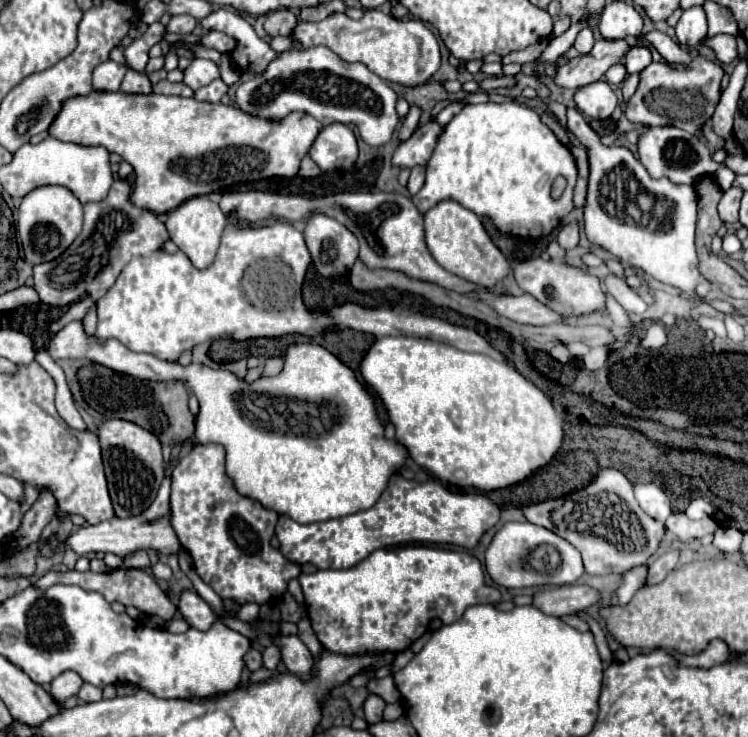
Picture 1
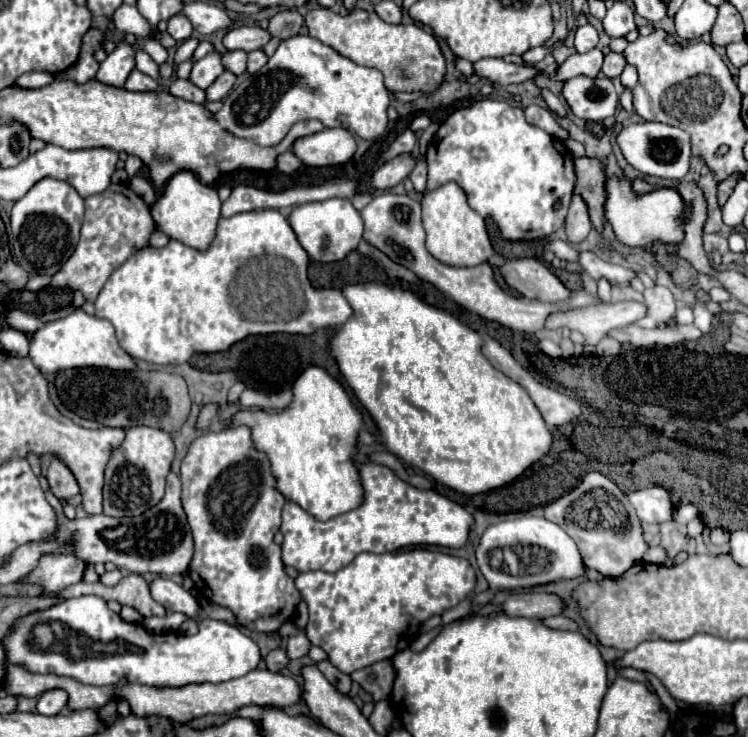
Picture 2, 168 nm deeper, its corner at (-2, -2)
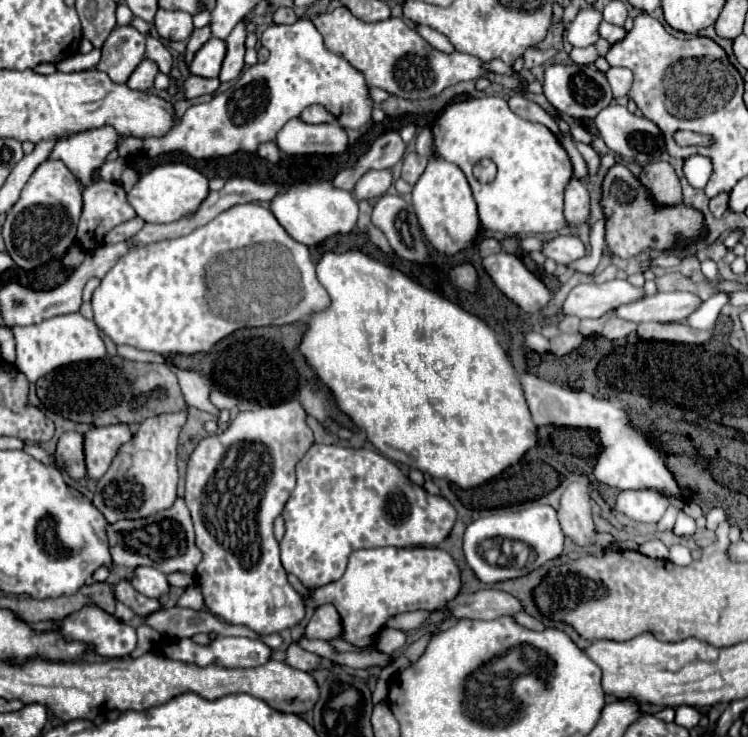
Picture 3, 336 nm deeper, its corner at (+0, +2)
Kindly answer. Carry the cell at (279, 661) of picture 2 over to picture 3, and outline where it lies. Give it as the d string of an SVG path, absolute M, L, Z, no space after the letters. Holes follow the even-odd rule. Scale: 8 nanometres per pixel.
M289 644L287 648L287 658L285 658L285 664L297 668L297 670L303 670L303 672L311 672L317 668L319 664L319 656L317 654L311 654L307 650L303 650L299 644Z

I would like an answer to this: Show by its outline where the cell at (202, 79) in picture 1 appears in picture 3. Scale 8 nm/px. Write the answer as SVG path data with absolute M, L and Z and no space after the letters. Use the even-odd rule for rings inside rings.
M209 38L195 54L193 62L189 64L191 74L201 78L217 78L221 70L221 62L225 58L225 42L219 38Z

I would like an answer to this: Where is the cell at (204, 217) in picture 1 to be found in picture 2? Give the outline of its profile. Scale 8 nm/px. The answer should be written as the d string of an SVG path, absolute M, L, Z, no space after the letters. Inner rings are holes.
M181 170L165 182L165 188L151 206L151 216L157 230L165 232L169 238L179 240L191 248L203 250L215 238L217 220L221 218L221 200L215 186L207 186L193 172Z

